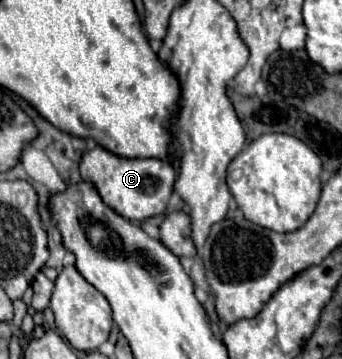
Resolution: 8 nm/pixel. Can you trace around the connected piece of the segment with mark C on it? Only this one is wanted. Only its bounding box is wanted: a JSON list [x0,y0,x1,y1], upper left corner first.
[79,146,177,220]

